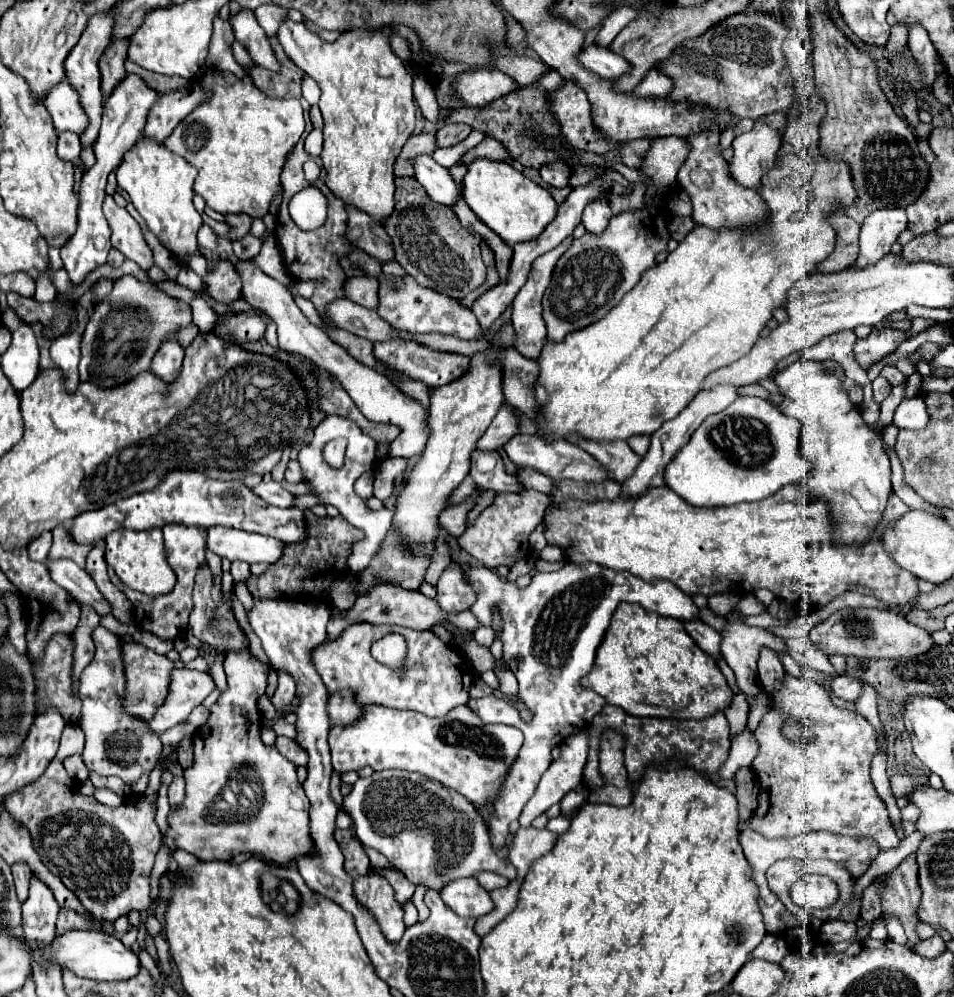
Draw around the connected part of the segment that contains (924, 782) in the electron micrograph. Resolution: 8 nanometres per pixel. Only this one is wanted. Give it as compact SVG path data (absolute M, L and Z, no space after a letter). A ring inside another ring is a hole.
M919 772L917 776L913 776L913 774L893 774L891 776L891 788L893 788L895 798L911 796L911 790L915 786L929 786L927 772Z

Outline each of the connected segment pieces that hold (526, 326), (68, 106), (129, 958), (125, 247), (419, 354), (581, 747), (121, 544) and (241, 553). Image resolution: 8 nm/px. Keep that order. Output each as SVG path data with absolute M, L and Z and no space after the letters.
M569 236L567 240L563 240L557 248L553 248L551 252L539 256L535 262L533 262L533 268L529 272L529 278L525 282L525 286L519 290L519 294L515 296L513 300L513 328L515 328L515 350L519 350L519 354L523 354L525 358L531 358L531 360L537 360L543 346L545 346L545 338L547 338L547 330L545 330L545 322L543 322L543 308L541 308L541 298L543 298L543 292L545 288L549 286L549 280L551 280L551 272L553 272L553 266L557 262L557 258L563 254L563 250L567 250L571 246L573 238Z
M67 80L59 82L43 100L49 110L53 124L57 130L69 130L77 136L87 128L87 114L79 106L79 94L67 84Z
M71 930L63 936L55 936L53 944L45 954L61 968L73 970L81 978L93 978L93 980L129 980L139 974L139 958L137 954L127 948L121 940L115 936L109 936L101 930Z
M113 196L105 198L103 212L105 212L105 218L107 218L111 230L113 230L113 236L111 236L113 248L123 252L123 256L133 260L143 272L149 272L149 268L155 264L153 252L147 246L147 242L141 234L141 228L133 220L133 216L125 208L117 206Z
M403 340L375 344L375 356L379 360L387 362L389 366L393 366L395 370L409 374L413 380L421 380L433 388L445 386L447 382L461 378L471 366L471 358L467 358L467 356L459 356L459 354L451 354L451 352L435 352L435 350L429 350L425 346L419 346L417 342L403 342Z
M581 730L581 732L575 732L571 734L563 744L561 744L561 754L557 760L553 760L553 764L545 770L543 778L539 780L539 786L535 790L535 794L531 796L531 800L527 802L527 806L523 808L523 814L519 816L519 826L531 826L531 822L543 814L549 806L561 802L561 798L573 790L575 786L581 784L583 780L583 766L585 766L585 758L587 758L587 744L589 744L589 738L587 738L587 732Z
M115 530L107 534L105 538L105 560L109 566L115 568L119 580L129 586L131 590L149 594L149 596L161 596L169 594L175 586L175 572L171 570L167 558L165 558L165 546L163 546L163 532L161 530Z
M225 526L207 528L207 548L221 558L243 562L267 562L273 564L283 556L285 542L267 538L263 534L251 534L245 530L231 530Z

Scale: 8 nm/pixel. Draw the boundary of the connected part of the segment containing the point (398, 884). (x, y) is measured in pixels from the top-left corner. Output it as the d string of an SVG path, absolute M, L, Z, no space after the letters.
M373 868L377 874L381 874L383 878L389 880L393 892L395 892L395 898L399 902L399 906L407 904L411 898L413 898L413 892L415 892L415 886L395 868Z

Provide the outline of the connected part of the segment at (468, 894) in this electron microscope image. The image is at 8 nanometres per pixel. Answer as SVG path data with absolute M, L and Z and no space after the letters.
M461 878L461 880L449 882L441 890L441 898L459 916L479 918L493 912L495 908L489 892L475 878Z

